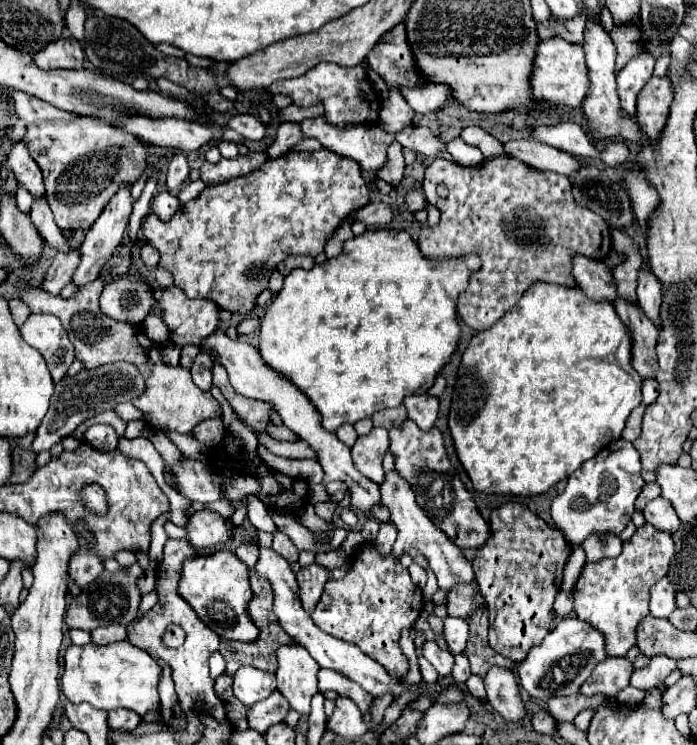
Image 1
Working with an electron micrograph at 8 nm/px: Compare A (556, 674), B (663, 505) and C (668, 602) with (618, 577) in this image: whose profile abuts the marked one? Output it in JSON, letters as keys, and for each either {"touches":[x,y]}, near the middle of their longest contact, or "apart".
{"A":{"touches":[595,629]},"B":{"touches":[658,529]},"C":{"touches":[649,593]}}

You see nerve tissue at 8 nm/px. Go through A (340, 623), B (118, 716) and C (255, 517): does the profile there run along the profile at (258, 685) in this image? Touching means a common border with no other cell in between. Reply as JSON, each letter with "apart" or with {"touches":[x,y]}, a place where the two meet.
{"A":"apart","B":"apart","C":"apart"}

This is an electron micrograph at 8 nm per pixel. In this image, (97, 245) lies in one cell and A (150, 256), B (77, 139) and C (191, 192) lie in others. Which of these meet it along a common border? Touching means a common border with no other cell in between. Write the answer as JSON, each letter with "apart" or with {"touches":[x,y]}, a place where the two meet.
{"A":"apart","B":{"touches":[106,205]},"C":"apart"}

